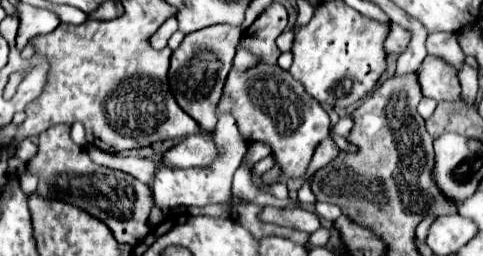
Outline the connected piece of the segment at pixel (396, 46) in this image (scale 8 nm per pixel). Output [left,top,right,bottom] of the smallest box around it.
[384,23,410,55]

